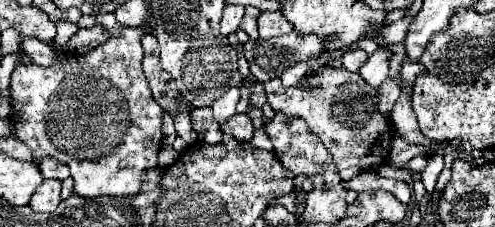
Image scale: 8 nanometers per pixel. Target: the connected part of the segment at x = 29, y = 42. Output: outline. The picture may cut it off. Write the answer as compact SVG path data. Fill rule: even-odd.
M20 35L18 45L20 45L20 51L22 51L24 55L28 55L34 63L38 63L38 65L42 65L42 67L50 67L50 65L54 65L56 61L60 61L60 57L54 55L52 47L50 47L48 43L38 41L36 37Z

